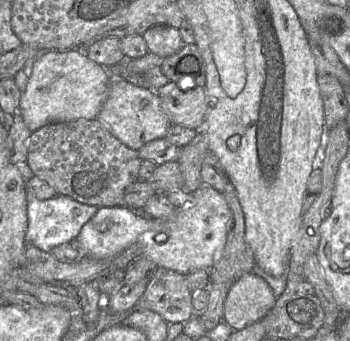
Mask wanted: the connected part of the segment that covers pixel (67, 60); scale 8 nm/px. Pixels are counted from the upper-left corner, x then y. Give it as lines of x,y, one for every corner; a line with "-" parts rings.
80,48
42,52
30,64
28,72
29,80
21,94
18,112
31,133
50,123
68,122
78,119
93,120
97,118
112,83
112,77
108,69
90,60

